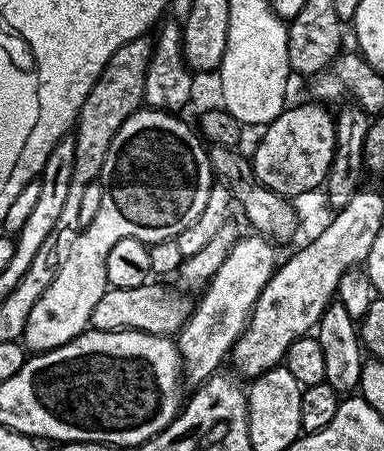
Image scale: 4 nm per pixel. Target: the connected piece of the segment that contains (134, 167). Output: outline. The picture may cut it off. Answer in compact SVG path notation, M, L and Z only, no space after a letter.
M138 109L131 117L127 117L127 121L123 121L123 125L119 125L119 133L111 137L107 161L103 161L99 180L103 185L103 202L99 204L99 213L95 213L91 225L77 232L67 257L63 257L63 265L59 265L59 273L55 273L55 281L43 289L43 297L35 301L35 309L31 309L31 317L27 317L23 343L30 352L40 353L67 345L67 341L90 330L91 313L95 313L99 297L103 297L103 293L110 288L107 281L107 253L111 253L111 248L118 241L123 241L123 237L153 243L176 239L183 229L197 220L199 213L203 213L209 191L215 185L209 152L198 132L177 118L181 117L167 111Z

